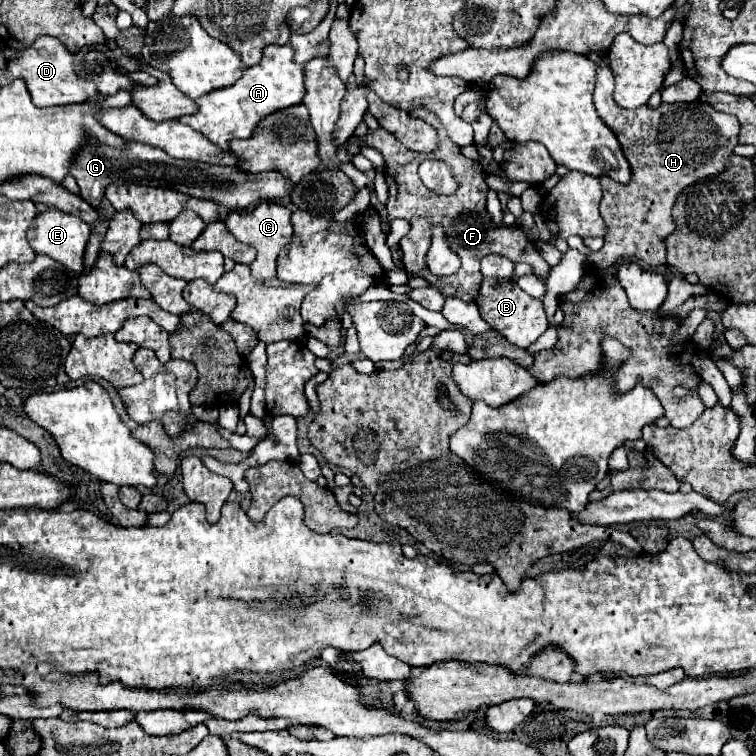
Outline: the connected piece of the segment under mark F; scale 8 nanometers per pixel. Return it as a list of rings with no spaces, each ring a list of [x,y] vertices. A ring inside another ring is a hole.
[[[417,108],[411,112],[411,116],[417,116],[425,122],[429,122],[433,128],[439,130],[439,150],[431,152],[431,154],[421,154],[421,152],[411,152],[407,150],[393,134],[389,134],[387,130],[379,128],[379,130],[369,130],[367,134],[367,144],[375,150],[381,152],[383,160],[385,160],[385,182],[387,182],[387,188],[389,188],[389,198],[387,198],[387,216],[381,220],[381,228],[385,234],[391,232],[391,222],[397,220],[397,218],[403,218],[411,224],[411,230],[409,234],[405,234],[399,242],[401,250],[403,250],[403,266],[405,270],[423,280],[427,280],[431,286],[443,286],[443,284],[449,284],[455,288],[455,298],[463,300],[463,302],[473,302],[477,292],[479,292],[479,284],[481,284],[481,272],[479,272],[479,262],[483,256],[487,254],[503,254],[507,256],[509,260],[513,262],[527,262],[529,266],[533,266],[535,274],[545,280],[545,276],[549,274],[549,264],[539,256],[535,244],[525,236],[523,230],[515,228],[515,230],[509,230],[509,228],[497,228],[489,214],[487,214],[487,208],[485,208],[485,202],[487,202],[487,184],[485,184],[485,172],[483,168],[473,162],[473,160],[467,160],[461,152],[459,152],[459,146],[453,144],[443,128],[443,124],[437,120],[437,116],[427,110],[427,108]],[[425,158],[431,158],[431,160],[443,160],[449,164],[451,172],[455,174],[455,180],[459,184],[457,192],[451,194],[451,196],[441,196],[441,194],[435,194],[431,192],[419,178],[417,174],[417,168],[419,164],[425,160]],[[433,224],[441,224],[447,232],[447,240],[451,244],[451,248],[459,254],[461,258],[461,270],[455,274],[455,276],[447,276],[447,278],[439,278],[439,276],[433,276],[429,270],[425,270],[425,252],[429,250],[429,240],[431,240],[431,232],[429,228]]]

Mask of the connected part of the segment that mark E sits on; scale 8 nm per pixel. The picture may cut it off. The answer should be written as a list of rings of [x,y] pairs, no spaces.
[[[53,208],[39,212],[27,230],[27,240],[29,240],[29,246],[37,254],[51,256],[53,260],[57,260],[65,268],[73,270],[75,274],[83,272],[83,252],[85,252],[85,244],[89,240],[89,224],[81,222],[79,218],[69,216],[61,210],[53,210]]]

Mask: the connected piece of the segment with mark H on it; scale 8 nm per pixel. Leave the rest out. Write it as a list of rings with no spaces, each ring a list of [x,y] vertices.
[[[605,62],[597,64],[593,104],[599,118],[617,136],[629,166],[633,166],[633,176],[627,184],[601,178],[601,218],[607,226],[605,246],[587,254],[587,258],[589,262],[593,260],[597,268],[609,268],[619,262],[621,256],[637,256],[649,266],[663,266],[665,236],[669,236],[675,226],[671,218],[675,198],[685,186],[699,178],[715,176],[725,168],[725,160],[737,146],[737,118],[717,112],[699,100],[693,104],[661,104],[655,110],[649,106],[637,110],[617,108],[613,102],[613,74]]]

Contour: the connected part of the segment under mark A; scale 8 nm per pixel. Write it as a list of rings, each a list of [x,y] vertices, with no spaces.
[[[289,44],[285,46],[265,46],[263,58],[259,64],[245,68],[243,76],[227,88],[213,90],[201,98],[197,98],[197,114],[181,116],[179,122],[191,126],[193,130],[201,132],[205,138],[209,138],[215,146],[219,146],[223,152],[229,150],[229,140],[233,138],[249,138],[253,134],[253,128],[257,126],[257,120],[263,120],[265,116],[289,108],[293,104],[301,104],[305,96],[303,86],[303,66],[293,62],[293,48]]]

